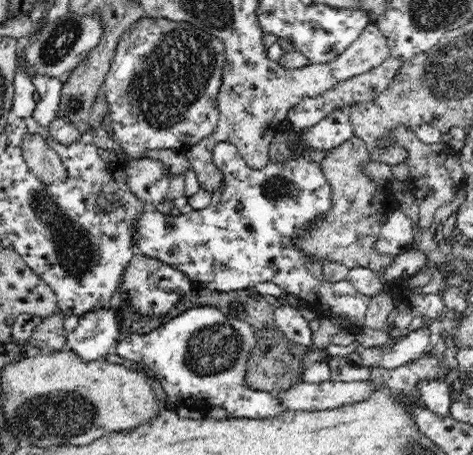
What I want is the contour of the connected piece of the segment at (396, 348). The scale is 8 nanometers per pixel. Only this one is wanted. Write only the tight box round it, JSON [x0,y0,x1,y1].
[360,316,430,369]

